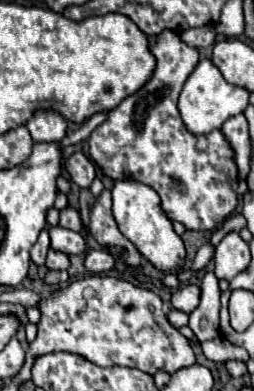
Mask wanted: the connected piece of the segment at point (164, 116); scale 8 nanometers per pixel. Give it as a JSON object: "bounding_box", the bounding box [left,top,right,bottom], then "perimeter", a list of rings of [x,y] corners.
{"bounding_box":[88,31,238,231],"perimeter":[[[162,31],[156,37],[152,55],[156,59],[156,67],[146,85],[140,87],[136,93],[128,95],[116,109],[108,113],[108,119],[92,131],[88,139],[90,157],[102,167],[104,175],[108,175],[110,179],[132,177],[144,185],[150,185],[160,195],[162,209],[170,221],[178,221],[192,231],[214,231],[216,227],[220,227],[220,223],[226,221],[226,217],[234,213],[238,205],[238,167],[234,161],[234,149],[220,129],[206,135],[192,135],[178,115],[178,95],[184,87],[184,81],[198,65],[198,49],[182,43],[174,31]]]}

